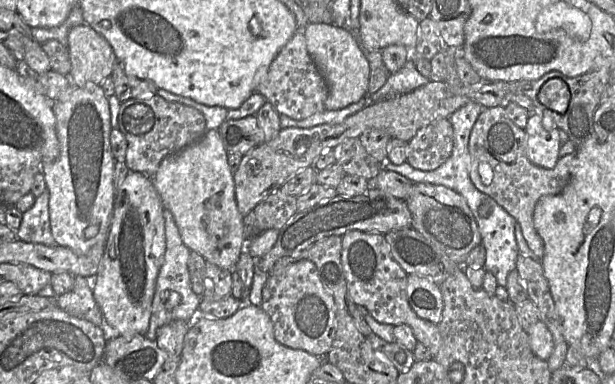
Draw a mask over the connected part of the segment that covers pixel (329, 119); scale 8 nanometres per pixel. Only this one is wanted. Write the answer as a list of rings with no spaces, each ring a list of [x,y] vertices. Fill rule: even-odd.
[[[366,95],[358,102],[350,104],[349,106],[338,110],[326,110],[316,113],[306,119],[295,120],[286,115],[280,115],[281,128],[298,127],[298,128],[311,128],[322,124],[338,124],[343,122],[347,117],[357,113],[364,107],[373,103],[370,96]]]

